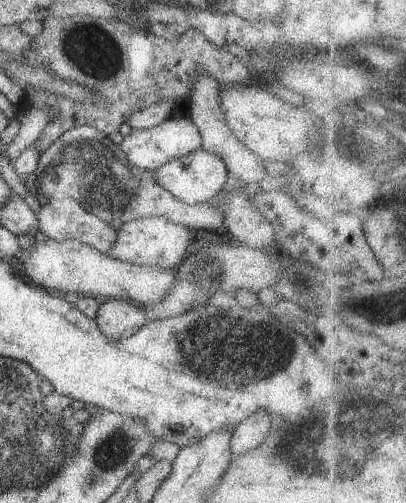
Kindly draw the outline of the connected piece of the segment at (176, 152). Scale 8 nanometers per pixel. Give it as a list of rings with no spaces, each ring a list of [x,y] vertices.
[[[177,111],[156,127],[132,128],[119,146],[132,166],[154,171],[171,160],[180,159],[200,149],[202,140],[201,133],[190,116],[185,112]]]

